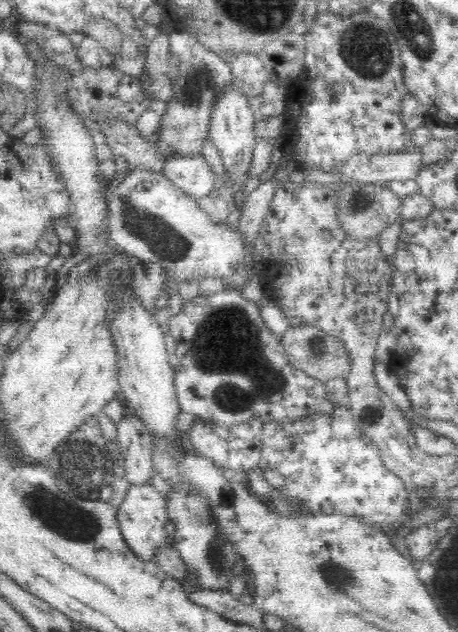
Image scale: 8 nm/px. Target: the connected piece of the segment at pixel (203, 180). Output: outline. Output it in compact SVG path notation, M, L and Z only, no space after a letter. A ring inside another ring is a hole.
M202 154L169 155L164 162L165 176L186 195L200 198L218 190L219 182Z

